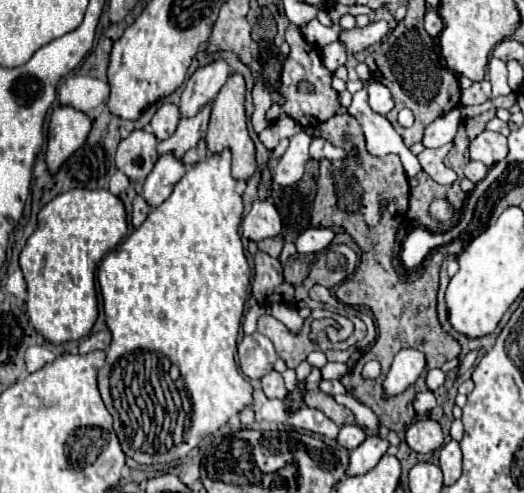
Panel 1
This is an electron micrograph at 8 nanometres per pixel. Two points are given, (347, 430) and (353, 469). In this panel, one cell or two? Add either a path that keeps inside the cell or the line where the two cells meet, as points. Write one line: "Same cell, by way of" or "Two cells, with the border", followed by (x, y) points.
Two cells, with the border (349, 452), (352, 452), (354, 449), (356, 449), (356, 447), (358, 447), (358, 445), (361, 445), (366, 440), (367, 436)

